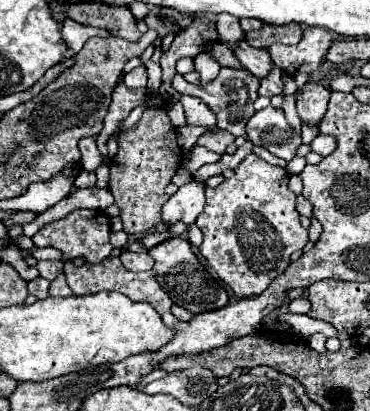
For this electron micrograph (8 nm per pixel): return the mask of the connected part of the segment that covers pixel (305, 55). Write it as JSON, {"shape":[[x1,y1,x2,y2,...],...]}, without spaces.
{"shape":[[305,28,303,40,297,46,285,46,275,42,267,48,267,52,271,54,273,62,287,74,311,74,325,60,331,42,333,36,329,30]]}

